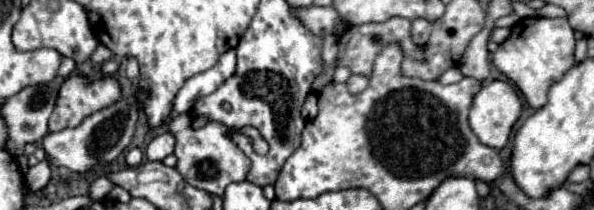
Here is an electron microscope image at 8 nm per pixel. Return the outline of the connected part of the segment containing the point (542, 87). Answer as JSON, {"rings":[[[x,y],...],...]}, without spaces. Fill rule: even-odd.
{"rings":[[[523,18],[511,28],[511,36],[493,52],[493,64],[523,92],[531,108],[541,108],[547,102],[547,92],[555,80],[575,66],[575,36],[565,18]]]}

